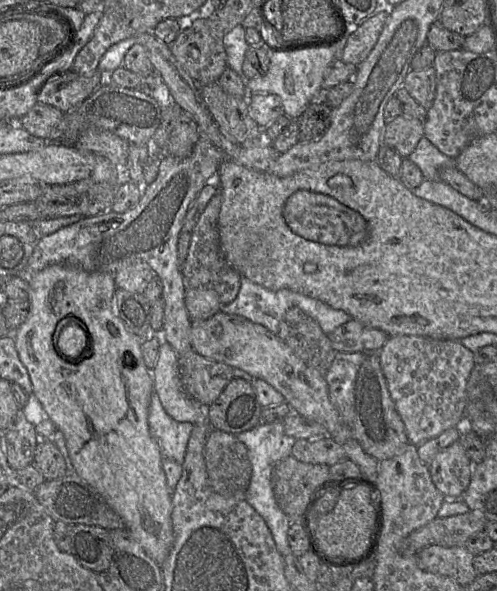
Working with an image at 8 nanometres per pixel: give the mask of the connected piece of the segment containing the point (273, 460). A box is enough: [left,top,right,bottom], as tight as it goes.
[236,420,296,556]

